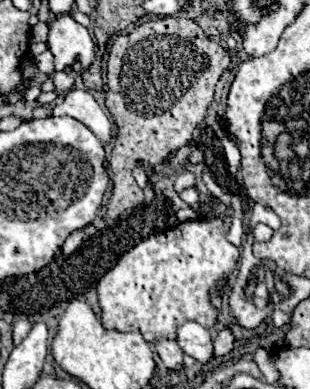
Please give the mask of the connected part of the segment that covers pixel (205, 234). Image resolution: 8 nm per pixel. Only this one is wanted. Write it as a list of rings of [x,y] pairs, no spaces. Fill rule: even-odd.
[[[220,219],[204,221],[186,221],[180,223],[164,233],[152,235],[132,247],[128,253],[124,253],[118,263],[98,281],[98,301],[102,307],[102,325],[106,329],[116,331],[136,331],[140,333],[148,343],[152,343],[156,337],[176,337],[176,325],[180,321],[198,321],[204,327],[216,325],[218,311],[208,303],[208,289],[226,273],[234,271],[238,265],[240,253],[234,249],[232,243],[228,243],[226,233],[222,229]]]

